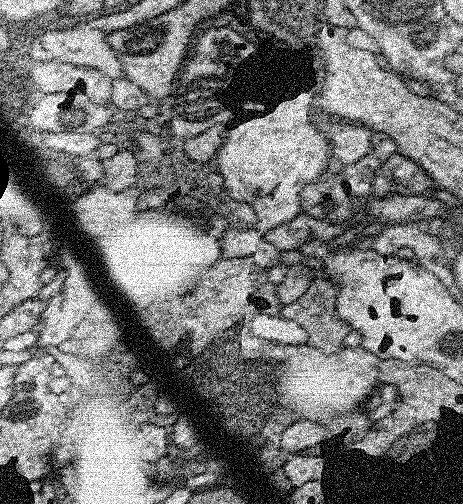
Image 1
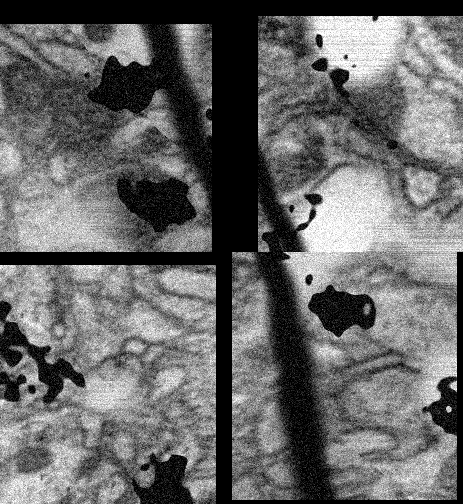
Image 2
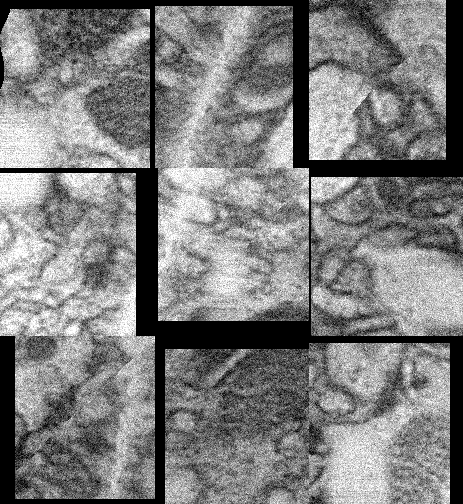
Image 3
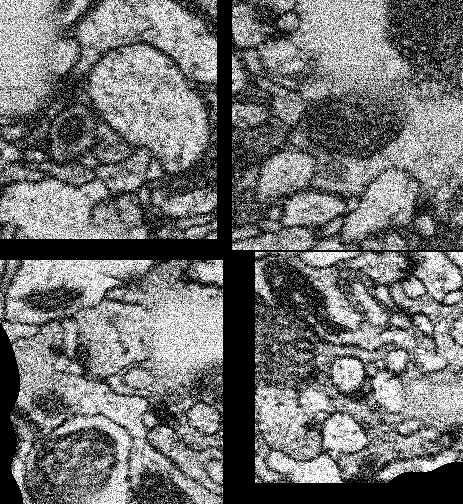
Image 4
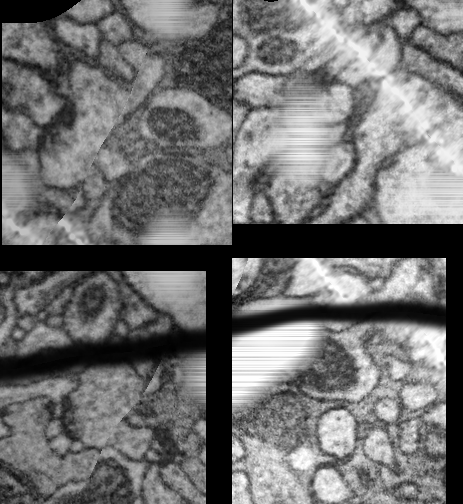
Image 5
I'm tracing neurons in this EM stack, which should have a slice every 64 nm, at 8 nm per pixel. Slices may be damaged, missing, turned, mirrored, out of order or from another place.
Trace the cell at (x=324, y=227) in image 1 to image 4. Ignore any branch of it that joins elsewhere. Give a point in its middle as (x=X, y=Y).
(x=111, y=147)

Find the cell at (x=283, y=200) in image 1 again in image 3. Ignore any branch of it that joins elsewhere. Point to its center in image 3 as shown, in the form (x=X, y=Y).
(x=323, y=115)

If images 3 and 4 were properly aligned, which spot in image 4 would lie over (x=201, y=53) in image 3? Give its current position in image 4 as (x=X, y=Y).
(x=292, y=61)

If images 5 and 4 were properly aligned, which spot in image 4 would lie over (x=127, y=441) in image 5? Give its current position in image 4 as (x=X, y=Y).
(x=117, y=407)

